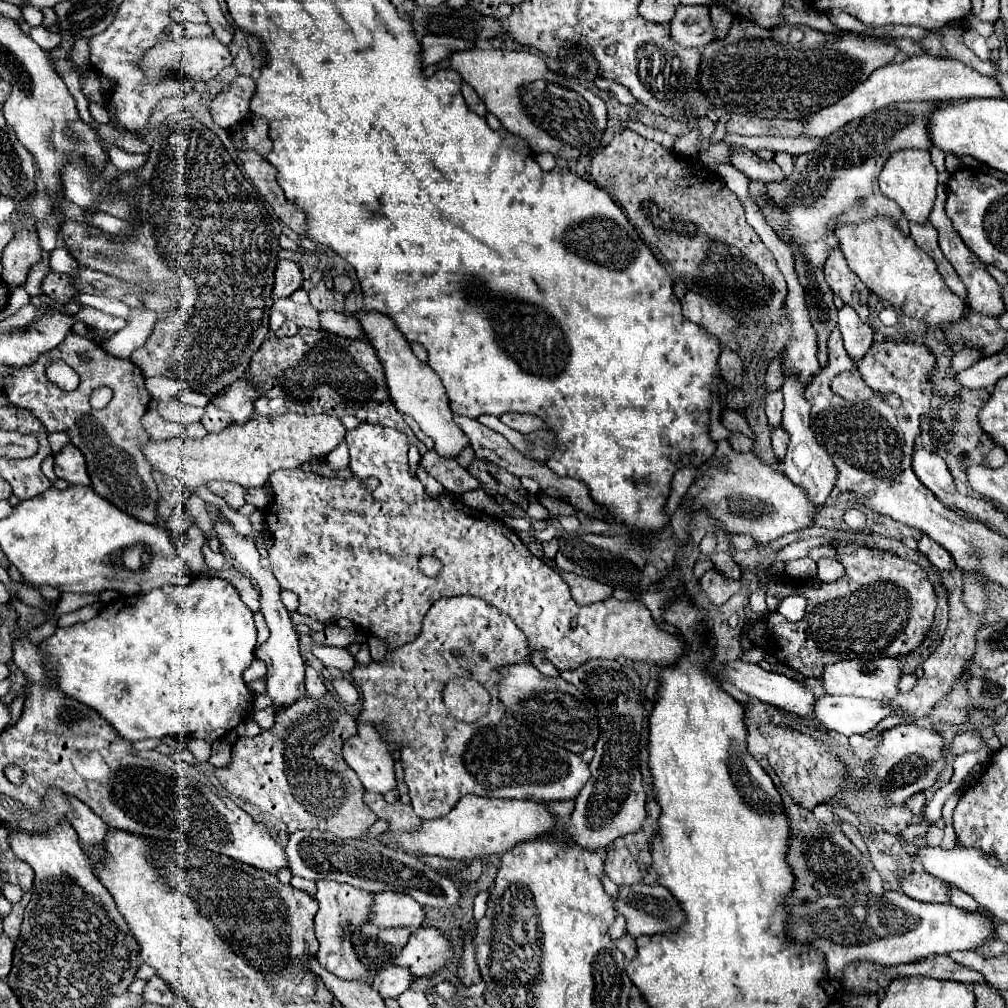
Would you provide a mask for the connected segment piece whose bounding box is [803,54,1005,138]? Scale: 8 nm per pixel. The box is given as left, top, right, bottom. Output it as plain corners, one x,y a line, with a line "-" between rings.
919,54
911,56
905,62
891,62
875,74
871,74
865,82
857,84
853,92
849,92
845,98
841,98
837,104
819,110
815,116
809,118
805,124
805,132
811,138
825,138
833,130
839,130
847,122
855,118
863,118
865,114
885,108
893,102
909,102
909,100
929,100
929,102
939,102
939,100
957,100
957,98
1003,98
1003,90
995,78
989,78
985,74
979,74
971,66
953,60
953,58
933,58
931,54

